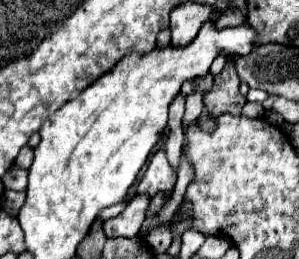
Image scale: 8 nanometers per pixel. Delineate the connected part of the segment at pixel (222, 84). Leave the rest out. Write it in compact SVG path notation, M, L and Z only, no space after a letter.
M228 59L224 65L224 71L214 79L212 91L204 95L204 109L202 109L200 121L196 121L202 131L212 133L212 119L224 113L240 115L242 107L246 105L246 97L238 91L238 85L240 85L240 79L236 77L234 61Z

